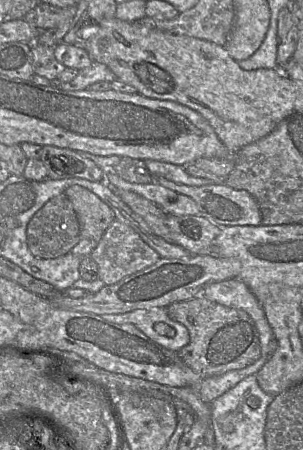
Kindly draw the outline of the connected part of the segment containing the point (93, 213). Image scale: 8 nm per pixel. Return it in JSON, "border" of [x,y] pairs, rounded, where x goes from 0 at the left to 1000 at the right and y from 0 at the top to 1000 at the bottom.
{"border":[[[261,411],[224,416],[211,431],[257,482],[267,531],[327,536],[380,489],[370,464],[314,429]]]}

